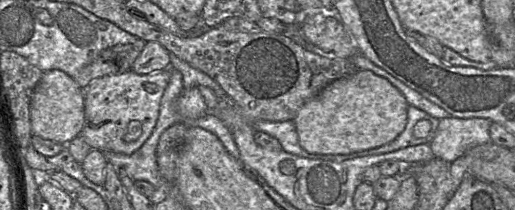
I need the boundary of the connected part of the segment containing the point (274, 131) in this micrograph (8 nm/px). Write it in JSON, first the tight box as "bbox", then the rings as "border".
{"bbox":[253,120,320,159],"border":[[[261,120],[253,123],[253,128],[275,137],[282,149],[288,153],[309,159],[318,159],[316,156],[320,156],[320,154],[308,153],[300,146],[294,120],[277,122]]]}

